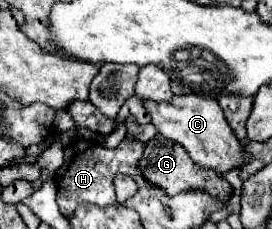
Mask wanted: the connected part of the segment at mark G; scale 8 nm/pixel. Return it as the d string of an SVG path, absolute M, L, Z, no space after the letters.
M155 135L147 145L145 145L145 153L141 157L141 173L147 181L159 185L161 189L165 189L169 195L175 195L175 193L181 193L185 189L203 189L211 195L217 195L221 201L227 201L229 195L231 195L231 185L227 181L223 181L219 177L219 173L211 171L211 169L203 169L201 165L195 165L189 157L189 153L179 145L179 143L173 143L169 139L165 139L163 135Z

